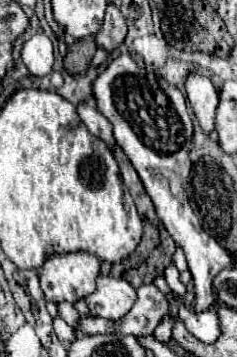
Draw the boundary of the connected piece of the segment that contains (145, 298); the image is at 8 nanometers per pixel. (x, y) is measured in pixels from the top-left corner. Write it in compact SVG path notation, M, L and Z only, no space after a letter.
M142 285L138 289L138 299L130 313L120 321L108 321L100 317L80 317L80 325L74 327L74 333L96 335L96 333L122 333L122 335L150 335L154 329L168 317L170 301L156 285Z

